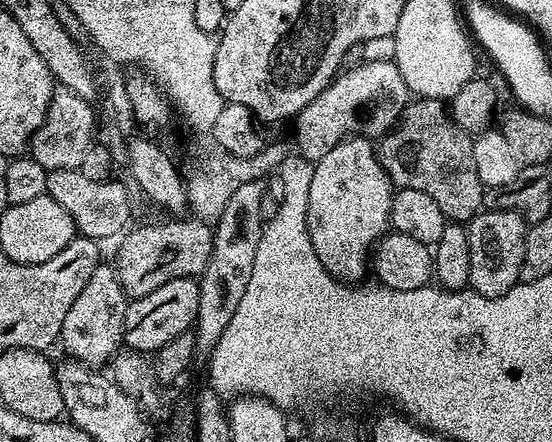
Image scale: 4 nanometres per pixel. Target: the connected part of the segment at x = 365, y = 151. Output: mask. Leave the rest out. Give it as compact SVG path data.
M349 136L341 140L337 145L332 146L331 150L327 151L323 157L315 161L313 166L313 173L311 174L311 190L307 190L307 230L311 238L311 246L315 248L315 254L319 254L319 262L323 262L323 266L332 276L337 277L341 282L357 282L362 279L361 276L371 264L371 249L382 236L385 235L387 229L390 227L390 212L392 210L392 200L395 189L389 182L389 175L383 170L383 166L379 166L377 161L377 154L375 151L375 144L372 139L364 136Z

